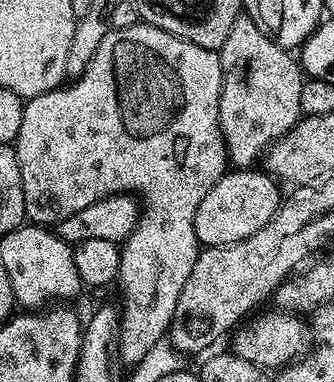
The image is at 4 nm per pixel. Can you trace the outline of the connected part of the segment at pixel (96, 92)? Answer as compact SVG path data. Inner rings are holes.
M141 22L132 25L130 28L125 28L119 32L110 30L106 37L99 44L99 48L95 52L95 56L90 60L90 63L77 77L78 81L71 86L70 89L66 89L66 86L59 87L53 92L45 92L39 96L31 96L25 101L26 109L24 110L24 116L22 118L22 125L20 126L20 134L22 137L22 159L18 161L20 166L20 174L22 175L22 185L24 186L24 202L26 203L26 220L33 222L39 226L54 226L61 225L63 220L66 220L69 216L75 216L80 210L84 210L88 206L92 206L97 200L102 200L106 196L113 196L115 194L133 194L142 199L142 208L140 204L140 211L137 213L134 221L134 227L130 230L130 235L126 237L124 243L121 245L120 251L122 253L122 266L120 269L120 285L122 284L122 304L120 303L120 323L118 326L118 335L116 337L116 356L123 360L124 363L130 364L129 366L136 366L144 358L144 354L152 348L154 344L159 343L167 335L170 322L174 318L174 311L176 310L176 302L180 298L180 290L184 290L184 282L188 282L188 274L192 274L194 264L198 261L198 254L200 251L200 245L196 238L196 226L194 225L194 219L196 218L196 210L200 206L200 202L204 198L204 194L208 194L208 190L212 190L212 186L219 180L222 175L227 171L228 168L228 157L226 154L226 142L222 134L222 121L218 119L218 111L220 110L220 98L222 97L222 58L221 55L215 49L205 48L204 46L196 46L192 42L182 40L179 36L173 36L168 34L164 30L154 28L151 24L143 24ZM30 124L34 124L34 144L42 144L42 160L30 160ZM86 128L94 128L94 136L86 136Z

